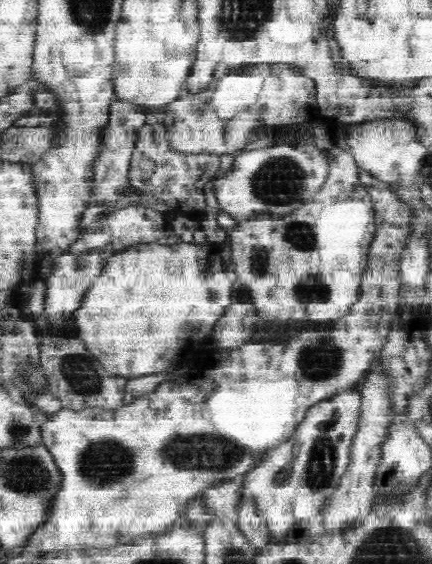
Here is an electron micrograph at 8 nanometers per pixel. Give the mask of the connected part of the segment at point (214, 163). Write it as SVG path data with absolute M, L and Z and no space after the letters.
M146 123L142 128L139 128L139 132L136 133L135 137L136 142L132 150L132 156L130 156L127 174L130 186L140 193L153 195L163 200L171 209L179 208L182 214L198 212L202 218L205 218L206 197L204 197L204 186L208 184L208 181L213 180L216 173L220 171L220 157L210 154L205 154L204 156L188 155L170 149L162 123L155 123L153 125Z

